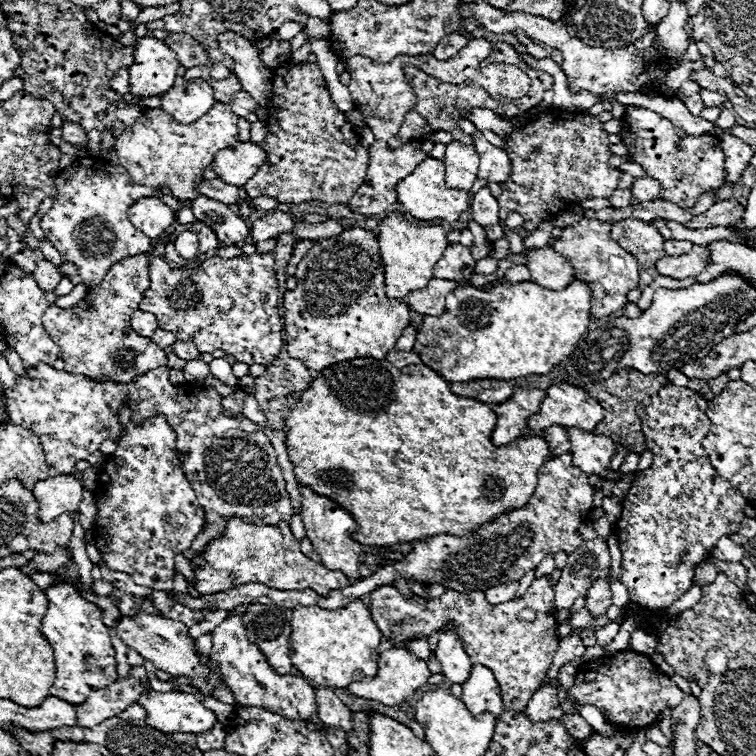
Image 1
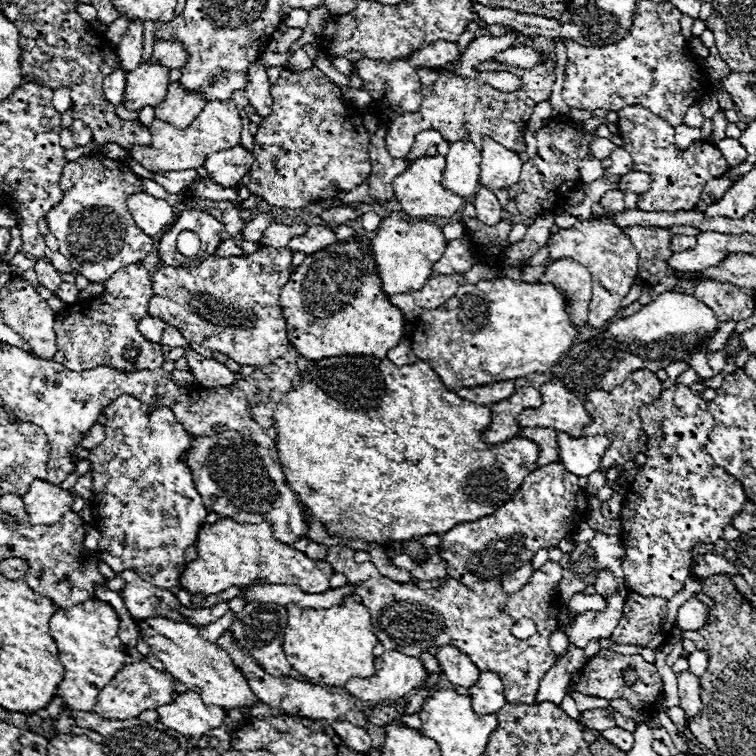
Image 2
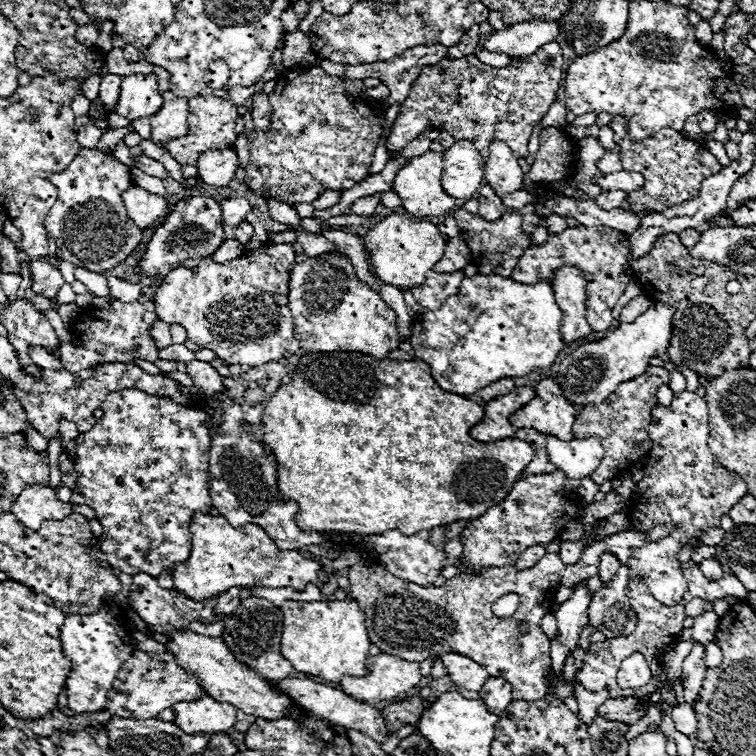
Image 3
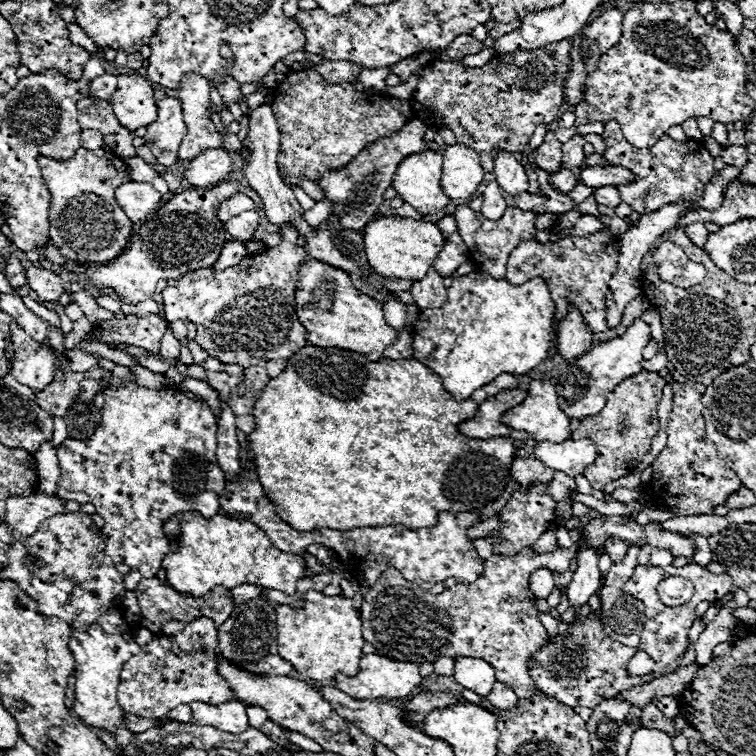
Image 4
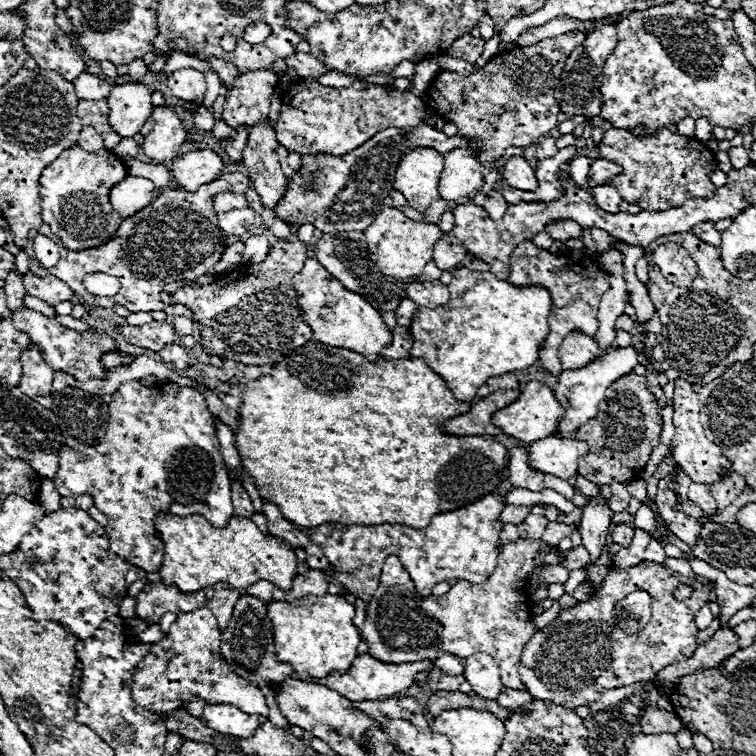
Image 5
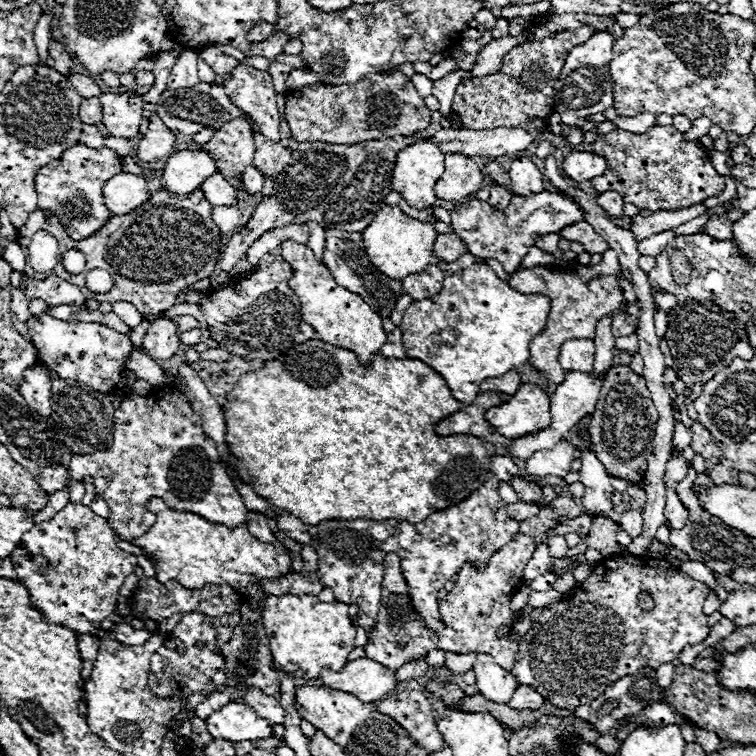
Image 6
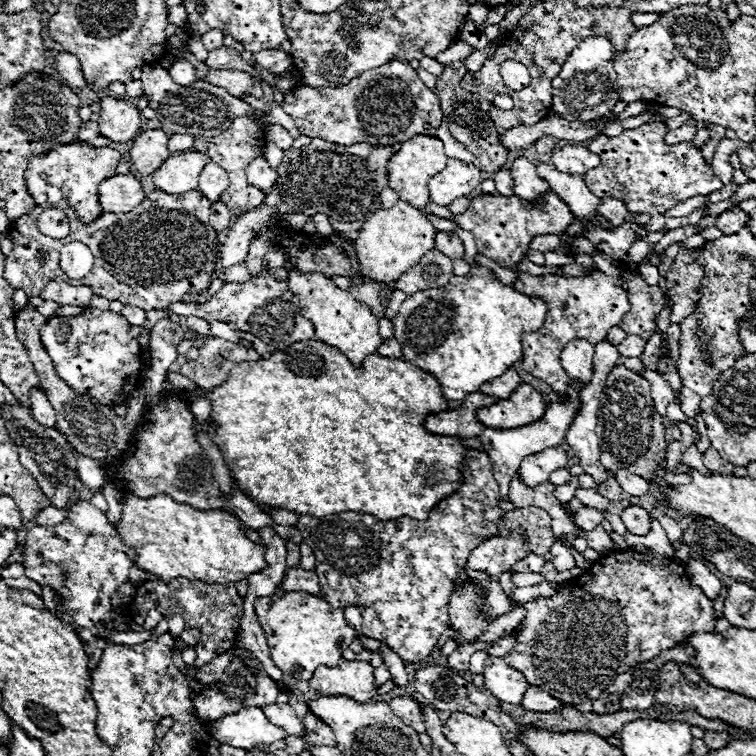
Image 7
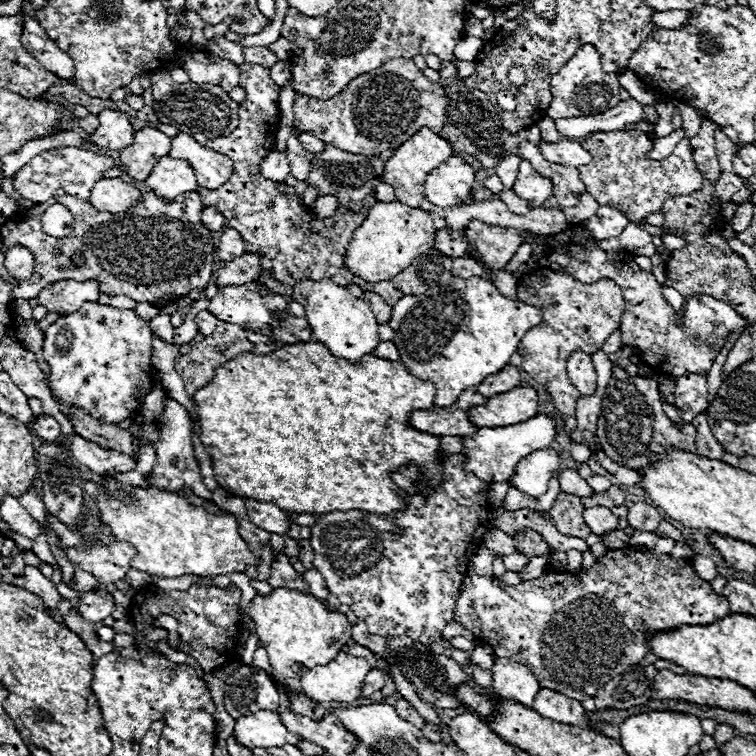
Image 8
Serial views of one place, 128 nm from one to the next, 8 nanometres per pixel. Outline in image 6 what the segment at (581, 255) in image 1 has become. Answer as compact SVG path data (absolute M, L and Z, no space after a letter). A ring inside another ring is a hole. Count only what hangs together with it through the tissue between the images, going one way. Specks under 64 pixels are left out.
M536 266L536 268L514 272L512 278L508 280L508 284L514 290L520 290L522 294L544 294L552 300L552 310L548 314L546 328L530 342L530 350L532 350L530 364L536 370L540 370L554 384L560 384L564 380L564 370L560 368L560 362L558 362L560 346L572 338L592 340L600 318L604 318L606 314L612 314L612 316L620 314L622 306L626 304L624 294L622 294L614 276L598 276L590 282L582 282L574 274L556 272L556 270L550 270L544 266Z

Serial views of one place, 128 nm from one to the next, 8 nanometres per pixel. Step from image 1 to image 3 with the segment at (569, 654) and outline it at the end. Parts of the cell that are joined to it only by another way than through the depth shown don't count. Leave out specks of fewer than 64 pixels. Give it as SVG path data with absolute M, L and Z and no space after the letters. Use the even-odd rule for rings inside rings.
M628 564L620 566L620 570L592 596L592 604L588 608L588 622L594 624L606 638L628 636L636 630L636 612L630 606L630 598L626 596L628 584Z

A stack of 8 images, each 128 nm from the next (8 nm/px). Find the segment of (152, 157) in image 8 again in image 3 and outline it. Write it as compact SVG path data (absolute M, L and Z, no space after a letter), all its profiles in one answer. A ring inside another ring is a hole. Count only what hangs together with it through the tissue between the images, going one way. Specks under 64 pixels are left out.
M162 92L164 106L150 118L152 142L166 148L166 142L172 138L182 138L188 134L188 100L172 92Z

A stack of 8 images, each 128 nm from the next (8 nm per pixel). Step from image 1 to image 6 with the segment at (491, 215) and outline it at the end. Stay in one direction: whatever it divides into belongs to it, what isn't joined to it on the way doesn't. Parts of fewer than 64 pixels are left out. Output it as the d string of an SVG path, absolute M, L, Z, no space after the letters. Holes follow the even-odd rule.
M494 184L494 186L490 188L490 200L488 200L488 204L490 204L490 206L496 206L498 210L504 210L504 208L510 204L510 198L512 198L512 194L510 194L508 188Z

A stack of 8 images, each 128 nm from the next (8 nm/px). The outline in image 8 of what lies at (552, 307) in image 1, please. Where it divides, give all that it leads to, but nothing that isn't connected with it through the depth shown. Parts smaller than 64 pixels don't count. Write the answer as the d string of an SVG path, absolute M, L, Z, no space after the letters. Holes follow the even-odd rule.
M452 276L450 282L428 290L428 294L420 296L402 296L398 304L392 308L390 328L394 330L392 342L400 350L400 360L420 380L430 380L436 386L436 406L444 408L458 400L462 390L470 386L478 386L486 376L500 372L510 356L516 352L520 338L526 330L538 326L542 322L542 310L518 300L508 300L498 292L494 284L480 276L472 276L468 280Z

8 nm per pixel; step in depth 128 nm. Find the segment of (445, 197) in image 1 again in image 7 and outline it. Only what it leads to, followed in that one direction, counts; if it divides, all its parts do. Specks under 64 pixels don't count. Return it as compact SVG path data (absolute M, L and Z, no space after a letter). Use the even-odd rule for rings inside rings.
M418 134L412 140L404 142L400 146L400 150L390 158L390 162L388 162L388 186L398 192L400 200L404 200L410 206L416 206L416 208L422 210L428 204L428 200L430 200L428 180L434 174L438 174L440 170L444 170L446 162L448 162L448 156L444 154L442 140Z

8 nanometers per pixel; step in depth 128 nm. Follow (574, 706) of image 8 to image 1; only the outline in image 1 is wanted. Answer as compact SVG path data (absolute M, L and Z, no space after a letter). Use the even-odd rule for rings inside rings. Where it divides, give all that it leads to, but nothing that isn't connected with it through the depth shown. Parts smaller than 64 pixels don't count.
M472 666L472 674L468 682L462 684L462 702L472 714L490 712L492 716L500 716L504 712L500 686L486 666Z

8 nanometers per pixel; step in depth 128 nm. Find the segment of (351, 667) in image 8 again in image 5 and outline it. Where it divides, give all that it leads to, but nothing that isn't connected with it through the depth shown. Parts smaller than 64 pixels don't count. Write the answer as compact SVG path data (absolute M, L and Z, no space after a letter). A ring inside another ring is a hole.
M362 654L356 656L352 662L352 668L344 674L340 672L332 672L328 674L328 678L324 678L326 686L330 690L340 692L342 696L346 696L352 702L362 702L362 700L380 700L380 698L390 698L396 696L400 692L404 692L406 688L412 686L414 676L418 672L428 672L434 668L432 660L424 660L424 662L412 662L412 664L386 664L386 662L378 662L376 658L372 658L370 654Z

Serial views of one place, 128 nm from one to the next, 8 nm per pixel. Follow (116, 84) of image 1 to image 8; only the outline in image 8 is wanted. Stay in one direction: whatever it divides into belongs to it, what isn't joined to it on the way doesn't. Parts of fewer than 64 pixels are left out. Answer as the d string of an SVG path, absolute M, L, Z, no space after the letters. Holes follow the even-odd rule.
M20 12L24 18L24 34L22 34L22 42L24 48L48 70L52 70L56 76L70 80L72 78L72 60L68 58L68 54L64 54L44 32L44 28L38 24L36 18L32 18L26 12Z

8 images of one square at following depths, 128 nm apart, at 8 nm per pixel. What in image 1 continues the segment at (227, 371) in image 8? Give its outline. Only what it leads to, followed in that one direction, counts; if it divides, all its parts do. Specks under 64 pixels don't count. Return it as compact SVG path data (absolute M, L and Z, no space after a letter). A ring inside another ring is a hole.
M354 358L348 362L338 362L334 366L324 368L322 372L316 372L316 378L312 386L300 396L296 406L288 412L284 420L284 432L286 432L286 450L288 458L294 464L294 474L296 482L300 486L310 486L316 494L330 498L332 502L340 504L344 510L352 514L352 518L358 522L358 530L352 534L352 538L360 544L366 546L394 546L402 542L416 542L424 540L428 536L438 536L438 534L456 534L456 536L466 536L480 528L482 524L494 520L496 516L520 508L528 502L532 492L536 490L538 484L538 468L552 458L548 444L538 438L530 436L526 438L526 444L508 444L508 446L494 446L490 436L496 426L496 414L490 410L488 404L478 402L474 398L464 398L456 396L450 390L450 384L436 374L432 368L424 364L410 364L404 368L396 368L388 360L376 360L376 358Z

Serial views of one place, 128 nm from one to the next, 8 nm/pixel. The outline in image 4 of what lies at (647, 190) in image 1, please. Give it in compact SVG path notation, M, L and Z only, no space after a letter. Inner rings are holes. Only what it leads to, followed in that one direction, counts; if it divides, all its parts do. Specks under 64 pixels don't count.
M586 166L586 168L580 168L578 182L590 188L618 186L618 184L632 182L632 172L622 166Z

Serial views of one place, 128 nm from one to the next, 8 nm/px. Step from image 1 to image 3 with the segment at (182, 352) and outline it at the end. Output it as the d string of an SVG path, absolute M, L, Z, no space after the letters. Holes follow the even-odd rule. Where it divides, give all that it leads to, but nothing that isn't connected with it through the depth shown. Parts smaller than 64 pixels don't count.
M192 360L192 362L188 362L186 372L192 376L194 384L196 384L206 396L214 396L214 394L220 394L220 392L224 390L222 376L220 376L208 362Z

